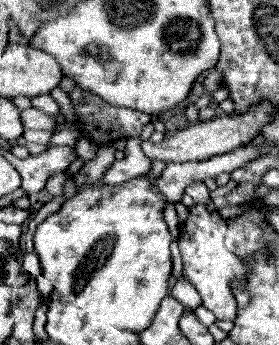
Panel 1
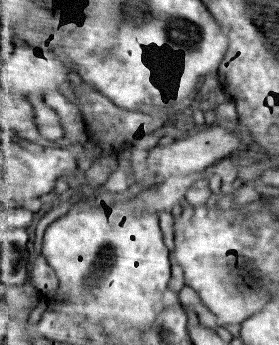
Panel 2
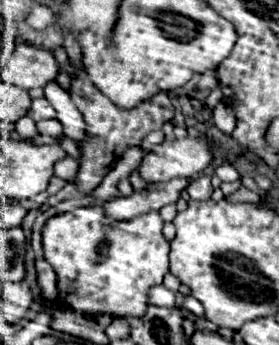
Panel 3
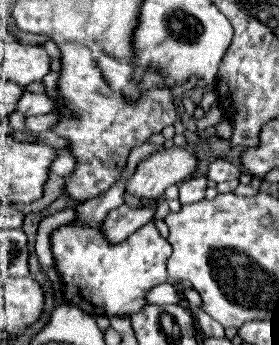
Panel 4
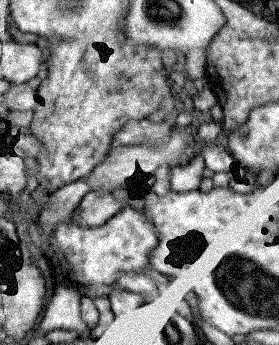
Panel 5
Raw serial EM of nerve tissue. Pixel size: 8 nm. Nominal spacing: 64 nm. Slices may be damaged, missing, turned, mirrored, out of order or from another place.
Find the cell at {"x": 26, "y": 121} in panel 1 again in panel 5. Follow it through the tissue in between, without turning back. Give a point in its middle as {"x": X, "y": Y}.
{"x": 19, "y": 96}

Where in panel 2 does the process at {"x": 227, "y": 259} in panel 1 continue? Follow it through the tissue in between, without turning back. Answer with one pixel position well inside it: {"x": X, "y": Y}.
{"x": 235, "y": 280}

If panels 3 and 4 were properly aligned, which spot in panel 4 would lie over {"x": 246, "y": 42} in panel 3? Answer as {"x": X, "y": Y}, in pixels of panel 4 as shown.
{"x": 240, "y": 42}

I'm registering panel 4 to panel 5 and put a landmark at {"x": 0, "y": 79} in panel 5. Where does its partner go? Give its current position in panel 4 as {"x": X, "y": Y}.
{"x": 5, "y": 80}

